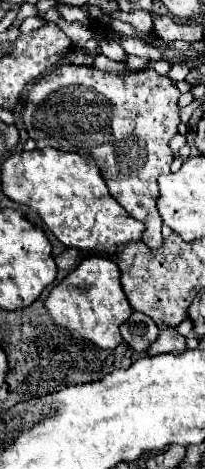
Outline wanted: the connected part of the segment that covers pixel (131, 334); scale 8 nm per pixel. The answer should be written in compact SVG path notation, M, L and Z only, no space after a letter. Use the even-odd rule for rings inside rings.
M133 312L129 320L121 326L121 336L133 350L147 350L157 340L159 328L149 316Z

